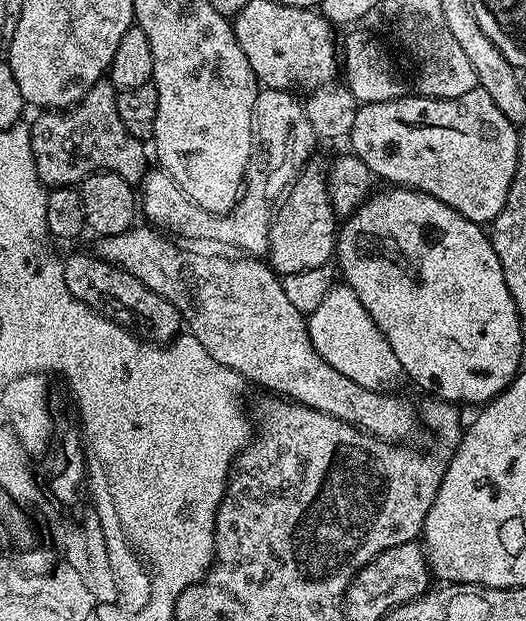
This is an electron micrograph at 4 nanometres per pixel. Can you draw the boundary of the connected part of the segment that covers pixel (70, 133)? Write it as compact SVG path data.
M102 79L89 88L87 95L78 105L60 111L41 111L36 114L37 122L32 122L29 134L37 174L45 186L71 185L77 187L93 173L114 173L131 183L144 181L151 165L148 155L145 154L147 145L135 135L131 135L127 127L123 127L123 119L119 119L117 110L117 94L118 90L114 89L110 81Z

